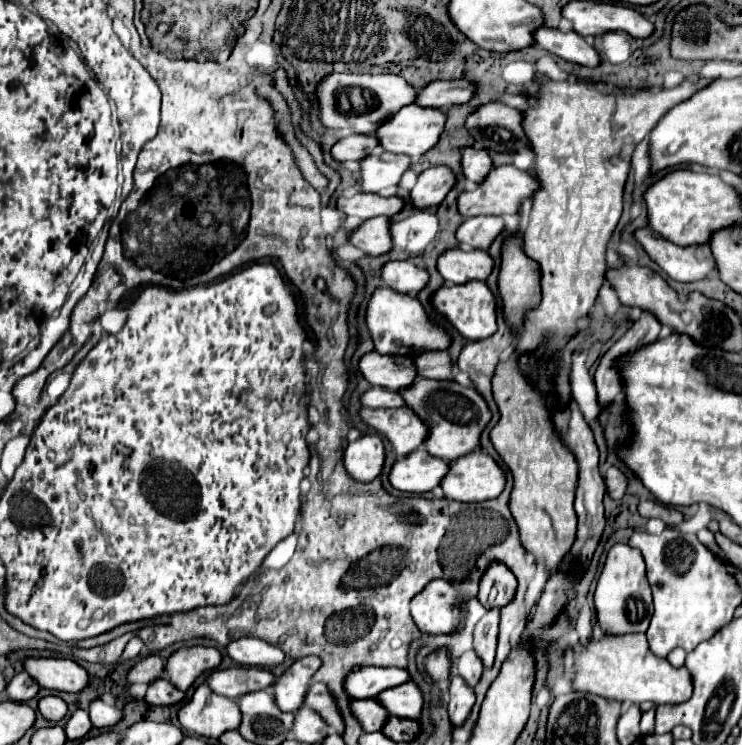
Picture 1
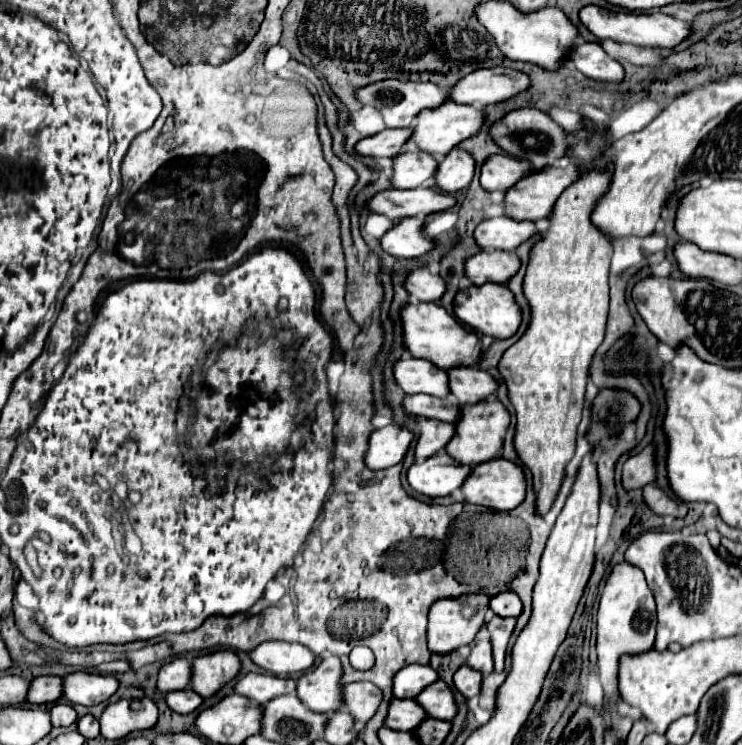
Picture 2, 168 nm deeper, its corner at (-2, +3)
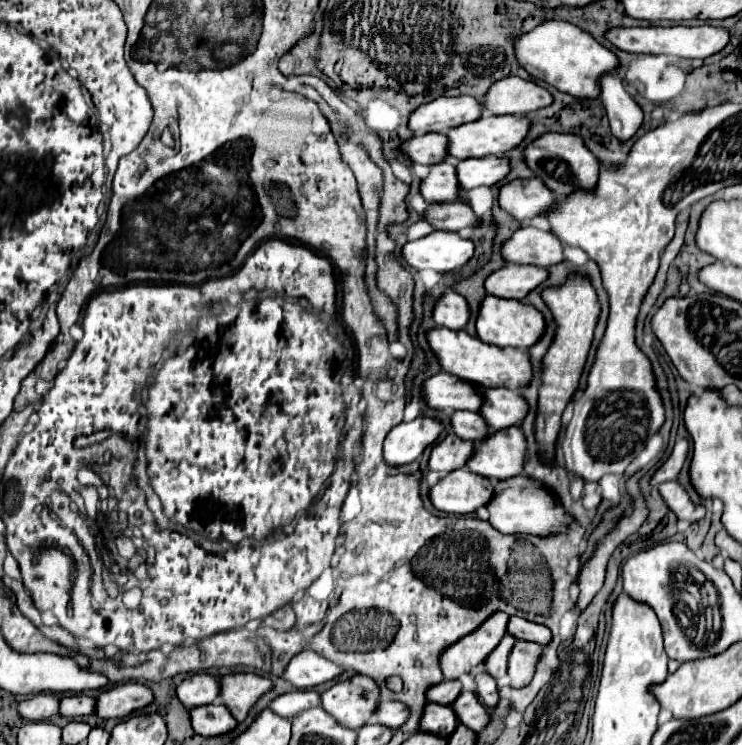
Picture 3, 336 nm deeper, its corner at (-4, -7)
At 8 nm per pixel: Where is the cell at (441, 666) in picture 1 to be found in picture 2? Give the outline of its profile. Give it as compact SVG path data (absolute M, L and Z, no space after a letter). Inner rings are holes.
M463 665L457 669L453 683L463 697L475 697L475 695L479 695L479 689L481 689L481 673Z

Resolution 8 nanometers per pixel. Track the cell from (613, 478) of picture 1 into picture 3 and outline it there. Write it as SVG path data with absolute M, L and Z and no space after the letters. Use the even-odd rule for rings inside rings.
M679 439L673 447L673 453L671 457L663 463L663 467L653 475L651 479L651 485L659 485L663 481L673 481L677 479L679 471L683 469L685 465L685 459L687 459L687 453L689 453L689 441L687 439Z

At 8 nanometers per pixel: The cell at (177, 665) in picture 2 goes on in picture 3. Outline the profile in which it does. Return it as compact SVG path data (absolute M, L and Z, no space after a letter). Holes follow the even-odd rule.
M195 673L187 679L181 681L177 687L177 697L185 707L201 707L201 705L211 705L219 697L221 683L217 677L209 673Z

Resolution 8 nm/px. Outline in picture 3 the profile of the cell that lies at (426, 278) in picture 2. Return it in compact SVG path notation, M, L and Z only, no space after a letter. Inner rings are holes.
M449 289L441 301L435 305L433 319L437 327L447 327L451 331L461 331L467 327L471 313L469 313L469 303L461 295L457 295L453 289Z

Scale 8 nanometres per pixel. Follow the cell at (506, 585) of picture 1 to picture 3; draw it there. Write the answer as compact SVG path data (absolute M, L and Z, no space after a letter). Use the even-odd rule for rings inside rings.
M511 617L509 619L509 633L513 633L517 639L523 639L523 641L535 641L541 645L551 643L551 631L547 627L531 623L523 617Z

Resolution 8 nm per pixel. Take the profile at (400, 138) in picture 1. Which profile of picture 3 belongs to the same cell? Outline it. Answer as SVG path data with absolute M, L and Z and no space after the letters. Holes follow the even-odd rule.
M491 115L481 117L479 121L465 123L461 127L455 127L447 133L449 137L449 155L457 159L469 159L469 157L483 157L483 155L503 155L523 143L531 129L531 119L525 115Z

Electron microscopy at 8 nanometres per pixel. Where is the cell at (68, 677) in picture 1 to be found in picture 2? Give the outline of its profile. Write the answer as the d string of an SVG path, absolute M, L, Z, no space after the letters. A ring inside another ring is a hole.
M77 671L63 677L63 697L79 705L97 705L109 699L117 691L117 679L113 675Z

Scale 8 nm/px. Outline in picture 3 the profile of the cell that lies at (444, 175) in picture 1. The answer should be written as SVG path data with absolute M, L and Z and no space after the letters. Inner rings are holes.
M483 155L477 159L463 159L457 165L457 177L463 191L475 187L491 187L503 181L511 171L507 155Z

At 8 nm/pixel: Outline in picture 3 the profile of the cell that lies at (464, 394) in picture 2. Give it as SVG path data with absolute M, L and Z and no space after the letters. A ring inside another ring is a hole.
M485 389L485 399L479 415L485 417L493 433L499 433L507 427L519 427L527 411L529 411L529 405L519 391Z

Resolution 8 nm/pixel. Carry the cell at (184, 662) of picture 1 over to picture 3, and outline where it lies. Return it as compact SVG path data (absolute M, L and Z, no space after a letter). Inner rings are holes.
M235 673L221 679L221 699L237 721L245 721L255 703L273 689L269 677L255 673Z

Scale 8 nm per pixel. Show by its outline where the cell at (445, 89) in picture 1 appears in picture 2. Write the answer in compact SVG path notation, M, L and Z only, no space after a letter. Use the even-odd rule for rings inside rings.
M507 67L477 69L449 89L449 99L455 103L473 105L475 109L483 109L485 105L501 103L525 91L527 87L529 77L521 71Z

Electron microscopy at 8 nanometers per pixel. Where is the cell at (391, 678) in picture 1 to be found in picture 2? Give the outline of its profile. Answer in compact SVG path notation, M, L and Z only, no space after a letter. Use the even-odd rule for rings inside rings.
M405 665L399 669L391 681L393 697L399 699L413 699L423 687L437 681L437 673L429 665Z

